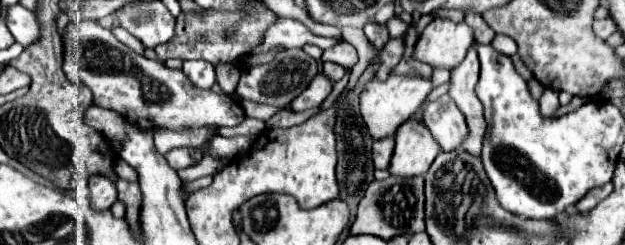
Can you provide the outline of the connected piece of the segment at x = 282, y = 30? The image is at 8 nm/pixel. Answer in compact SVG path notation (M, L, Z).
M278 17L278 21L274 25L268 27L264 41L258 49L254 49L252 53L262 53L268 51L276 45L282 45L284 49L292 49L292 47L304 47L306 43L314 43L322 49L328 49L336 43L342 43L342 39L330 39L330 37L318 37L314 33L310 33L300 21L294 19L282 19Z

